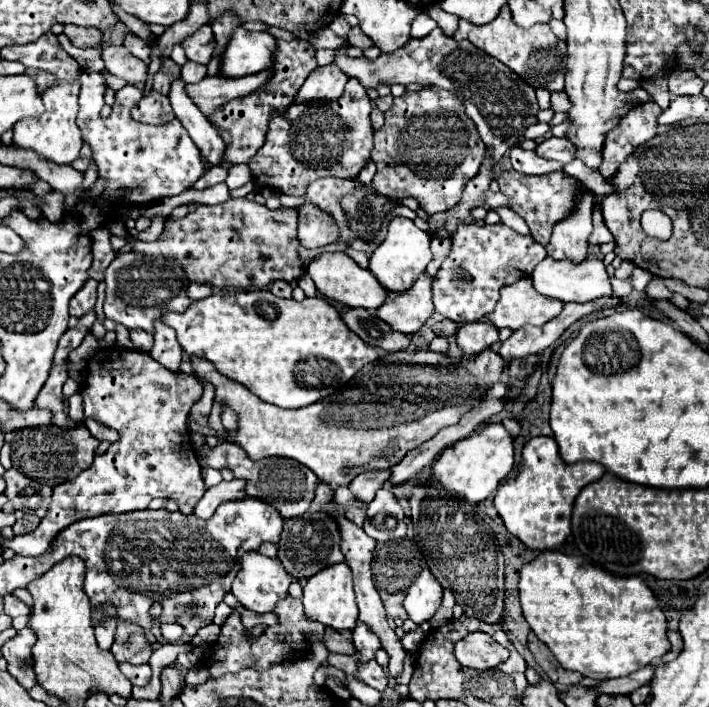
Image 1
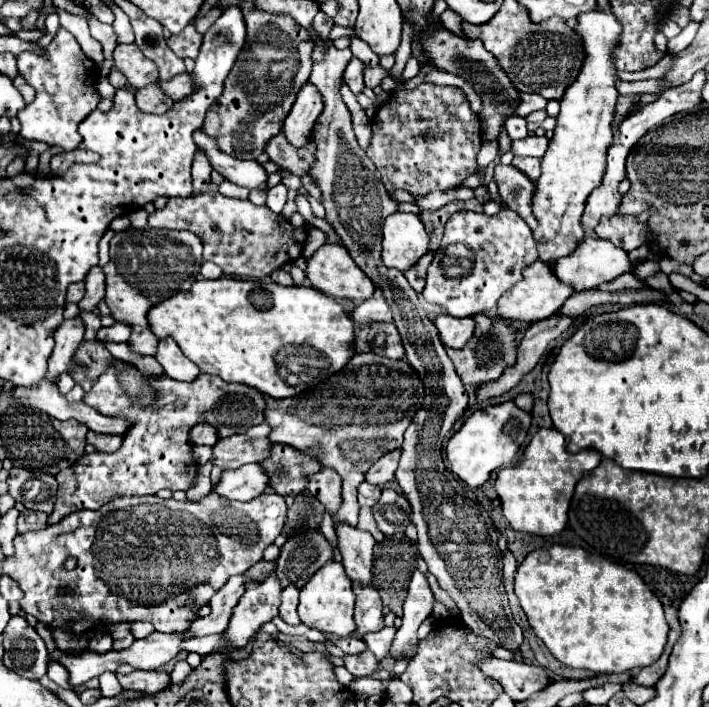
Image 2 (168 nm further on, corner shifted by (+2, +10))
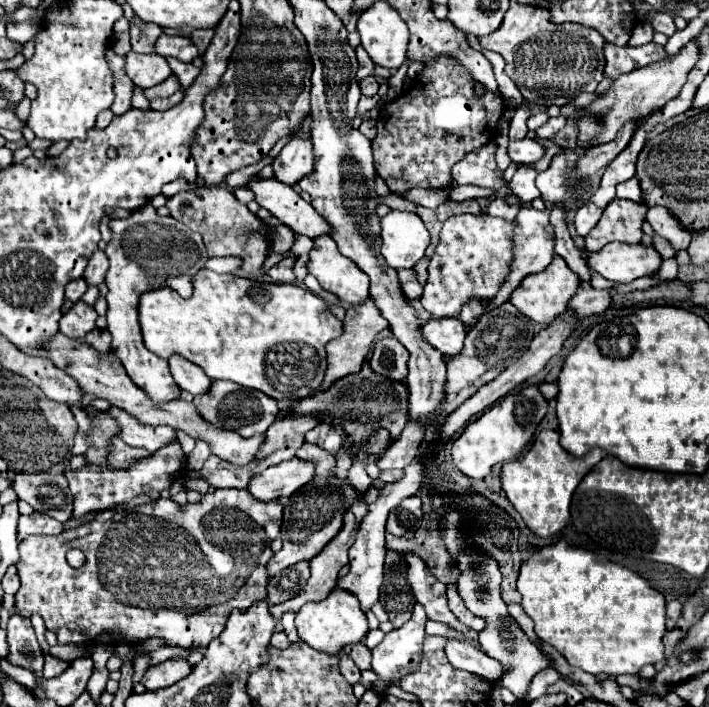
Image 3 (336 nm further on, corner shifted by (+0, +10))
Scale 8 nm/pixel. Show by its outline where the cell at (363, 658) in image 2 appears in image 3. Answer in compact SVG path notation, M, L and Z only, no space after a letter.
M339 655L339 671L341 671L341 675L345 677L345 681L347 681L349 685L359 683L361 671L355 667L355 663L351 661L351 657L347 657L347 655Z

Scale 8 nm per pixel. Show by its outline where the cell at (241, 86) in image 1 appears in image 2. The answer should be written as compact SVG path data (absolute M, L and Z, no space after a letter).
M181 73L175 75L171 81L159 83L161 89L173 99L173 101L181 101L181 97L189 97L189 93L193 93L195 85L193 85L193 75L191 73Z

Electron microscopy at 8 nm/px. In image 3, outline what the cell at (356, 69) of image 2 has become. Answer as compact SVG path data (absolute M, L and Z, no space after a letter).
M359 45L357 49L357 59L359 59L359 71L357 71L357 79L363 79L363 77L367 77L372 75L375 64L372 62L371 57L365 53L365 49Z

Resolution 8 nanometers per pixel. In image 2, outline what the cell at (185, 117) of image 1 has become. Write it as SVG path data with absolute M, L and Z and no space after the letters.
M203 129L193 131L193 141L199 147L199 151L203 151L209 157L209 163L215 171L219 171L225 179L237 183L237 185L245 185L249 189L265 189L265 181L267 181L267 173L263 171L263 167L257 161L237 161L235 157L229 157L227 153L221 153L221 149L217 149L217 143L213 141L213 137L205 135Z

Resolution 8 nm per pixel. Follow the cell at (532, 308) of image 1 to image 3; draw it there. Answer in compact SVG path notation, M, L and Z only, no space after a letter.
M555 255L555 257L553 257L553 263L551 263L545 271L535 273L535 275L529 275L529 277L525 277L525 279L521 281L521 285L515 289L515 293L513 293L513 297L511 297L511 303L513 303L523 315L527 315L529 319L533 319L533 321L537 321L537 323L541 323L541 325L549 325L549 323L553 323L553 319L555 319L559 313L563 313L563 311L567 309L569 299L575 295L575 291L577 291L577 287L579 287L579 281L581 281L579 275L573 273L559 255Z

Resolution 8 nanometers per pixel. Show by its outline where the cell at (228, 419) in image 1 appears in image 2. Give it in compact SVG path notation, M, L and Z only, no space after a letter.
M109 363L91 391L85 393L83 401L87 405L105 413L105 417L125 417L131 425L123 437L121 449L115 453L83 455L69 469L55 475L59 489L49 523L57 523L73 511L101 509L101 505L107 505L117 497L155 495L159 489L187 491L193 487L199 467L189 443L193 425L209 423L219 431L219 437L231 437L235 433L245 433L265 419L265 399L249 385L229 385L221 381L221 377L209 377L207 373L201 373L195 381L187 383L173 381L167 375L143 375L143 379L153 389L153 401L149 405L143 405L141 397L125 393L115 363Z

